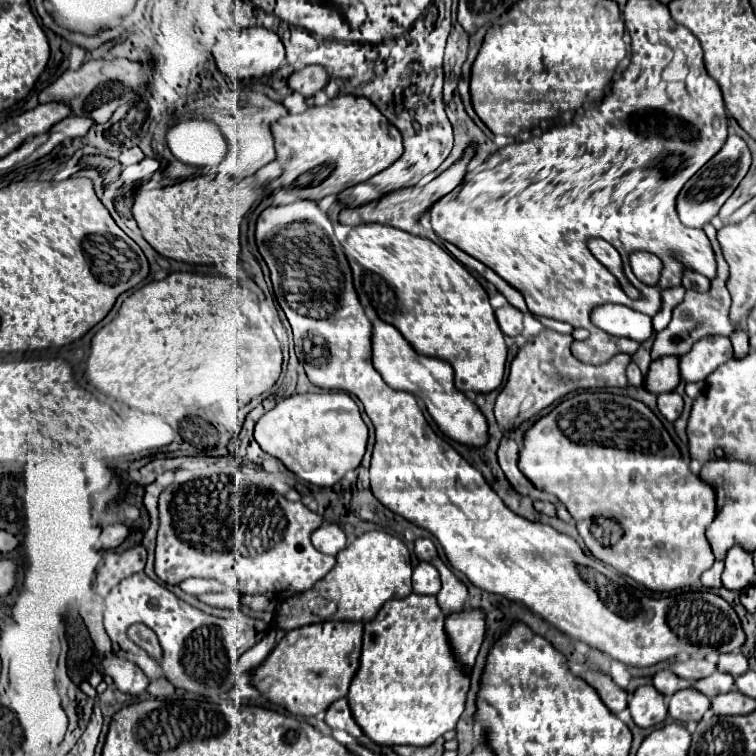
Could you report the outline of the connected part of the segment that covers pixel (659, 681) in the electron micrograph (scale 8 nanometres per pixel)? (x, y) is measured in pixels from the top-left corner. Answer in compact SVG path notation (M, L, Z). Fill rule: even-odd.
M664 669L664 671L658 671L658 673L652 677L652 685L654 685L664 697L672 697L676 691L686 689L686 687L690 687L692 683L688 683L688 681L676 677L672 671Z

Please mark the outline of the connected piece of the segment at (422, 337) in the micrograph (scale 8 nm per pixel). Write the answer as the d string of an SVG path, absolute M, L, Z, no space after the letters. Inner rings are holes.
M358 225L350 231L344 241L344 253L354 273L354 287L362 295L366 293L370 305L376 309L378 317L394 325L404 339L420 353L428 357L438 357L452 365L454 383L462 393L490 393L500 387L504 379L506 365L506 343L504 333L498 327L494 309L488 301L484 287L460 265L450 253L430 239L410 235L388 225Z

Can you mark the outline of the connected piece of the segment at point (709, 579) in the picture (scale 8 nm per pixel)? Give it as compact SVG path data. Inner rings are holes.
M716 561L714 567L708 569L708 571L702 575L702 585L704 585L704 587L716 587L716 589L720 589L720 587L722 587L722 579L720 579L722 569L724 569L724 563L722 563L722 561Z

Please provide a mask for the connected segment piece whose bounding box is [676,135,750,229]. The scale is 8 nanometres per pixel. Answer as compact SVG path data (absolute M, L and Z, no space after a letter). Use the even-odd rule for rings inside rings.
M728 135L724 147L696 175L692 175L690 181L682 187L678 201L676 201L680 221L696 229L708 223L720 211L720 207L732 195L732 191L738 187L738 183L744 179L748 169L750 169L750 151L746 143L738 135Z

